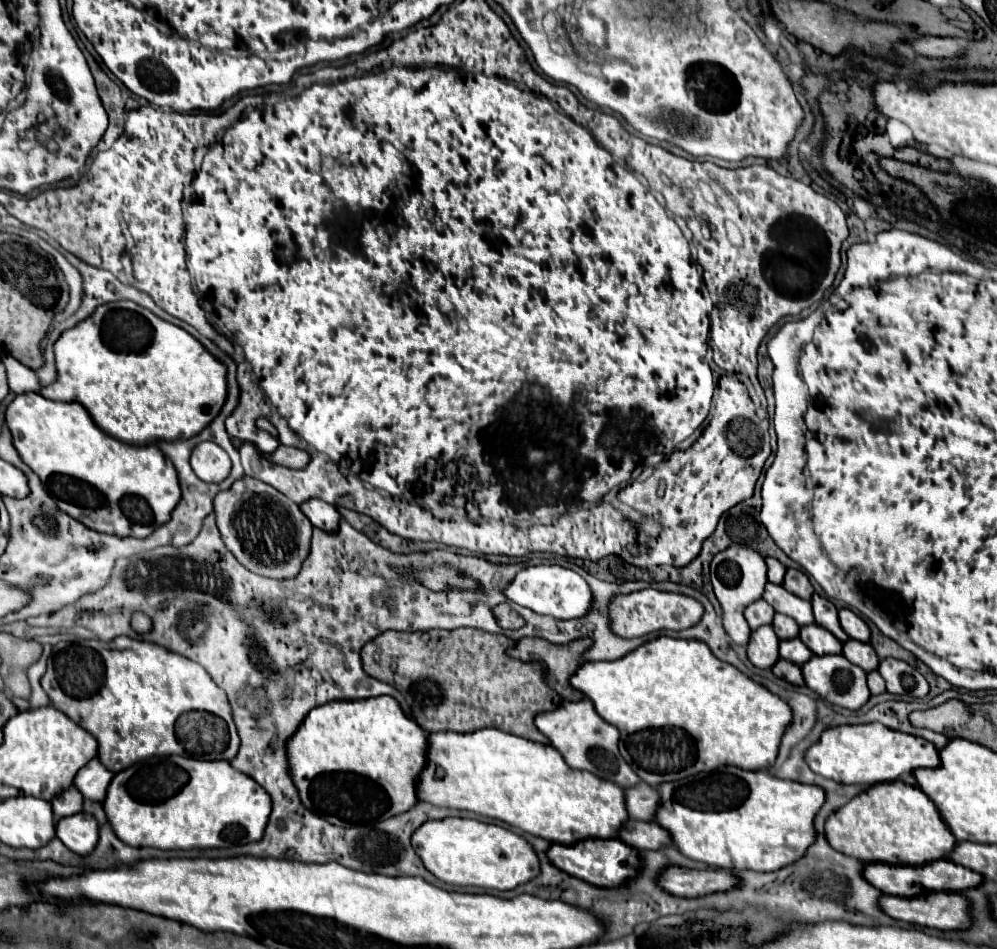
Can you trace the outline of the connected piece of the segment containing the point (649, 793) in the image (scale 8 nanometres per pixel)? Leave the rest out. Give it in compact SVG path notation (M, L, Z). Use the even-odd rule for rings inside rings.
M638 783L624 791L626 795L626 811L630 819L638 821L652 821L654 813L658 811L658 791L648 783ZM646 817L646 819L640 819Z

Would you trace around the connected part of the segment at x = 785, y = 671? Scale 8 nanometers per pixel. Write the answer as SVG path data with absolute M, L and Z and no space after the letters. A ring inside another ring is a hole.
M778 659L776 665L772 667L772 673L774 673L776 677L780 677L780 679L786 679L786 681L792 683L792 685L805 684L800 667L794 665L794 663L790 663L790 661L786 661L786 659Z

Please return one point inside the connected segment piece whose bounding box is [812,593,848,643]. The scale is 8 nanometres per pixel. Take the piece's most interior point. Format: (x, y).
(826, 614)

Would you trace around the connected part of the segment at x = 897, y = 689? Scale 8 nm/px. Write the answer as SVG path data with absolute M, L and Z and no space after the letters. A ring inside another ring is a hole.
M882 659L878 673L886 681L886 691L888 693L898 693L898 695L912 695L912 697L926 697L928 695L928 681L924 675L908 665L906 661L900 659Z

